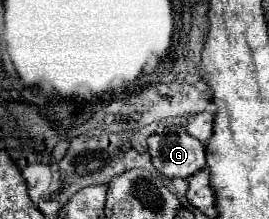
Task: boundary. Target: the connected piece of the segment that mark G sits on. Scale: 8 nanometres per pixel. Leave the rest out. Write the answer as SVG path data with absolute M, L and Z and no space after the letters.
M185 129L153 133L147 137L153 167L165 177L191 177L205 167L205 145Z

